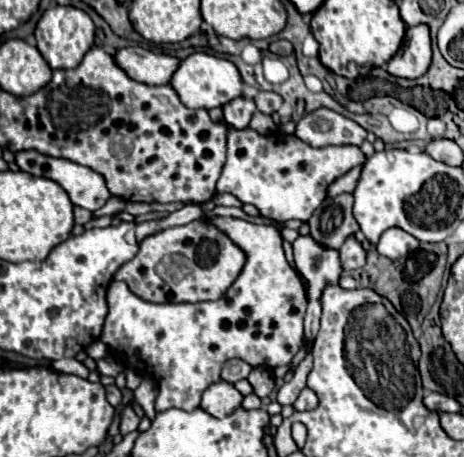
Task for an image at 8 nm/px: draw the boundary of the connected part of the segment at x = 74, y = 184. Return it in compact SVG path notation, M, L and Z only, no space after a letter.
M20 150L16 152L16 164L20 166L20 170L28 172L28 174L34 174L34 176L44 176L44 178L50 178L54 182L58 182L66 194L70 196L70 202L74 206L80 206L80 208L86 208L86 210L96 210L100 208L100 204L106 204L108 198L112 198L108 186L106 186L106 180L102 174L94 172L92 168L88 166L82 166L82 164L76 164L72 160L66 160L66 158L54 158L54 156L46 156L46 154L40 154L36 150Z

